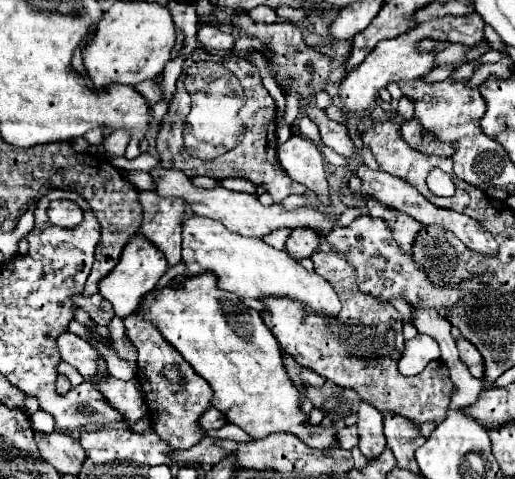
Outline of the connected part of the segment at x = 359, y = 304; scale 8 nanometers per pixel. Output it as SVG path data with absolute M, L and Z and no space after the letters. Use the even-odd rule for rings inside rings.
M315 252L311 256L315 272L323 276L341 298L343 310L335 320L325 320L323 316L311 312L289 298L265 298L263 322L279 340L279 346L291 354L297 364L307 366L329 378L337 386L355 390L363 402L375 406L381 412L393 412L403 418L409 418L415 424L435 422L441 424L447 416L449 398L453 384L449 378L447 366L441 362L429 362L427 368L417 376L401 376L397 364L389 358L385 346L385 332L389 326L401 332L401 318L391 304L377 302L373 296L367 296L357 290L357 278L353 268L345 262L339 252Z

